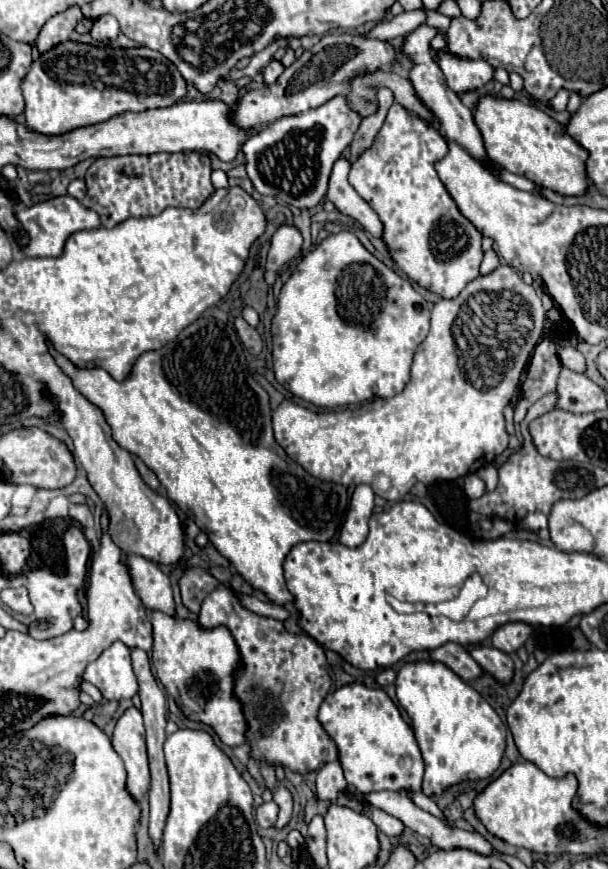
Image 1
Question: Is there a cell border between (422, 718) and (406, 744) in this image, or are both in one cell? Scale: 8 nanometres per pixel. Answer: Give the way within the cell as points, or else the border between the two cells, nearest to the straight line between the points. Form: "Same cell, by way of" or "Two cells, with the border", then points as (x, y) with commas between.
Two cells, with the border (412, 726), (413, 732), (415, 733), (415, 738), (419, 743), (419, 748), (425, 765), (422, 791)

